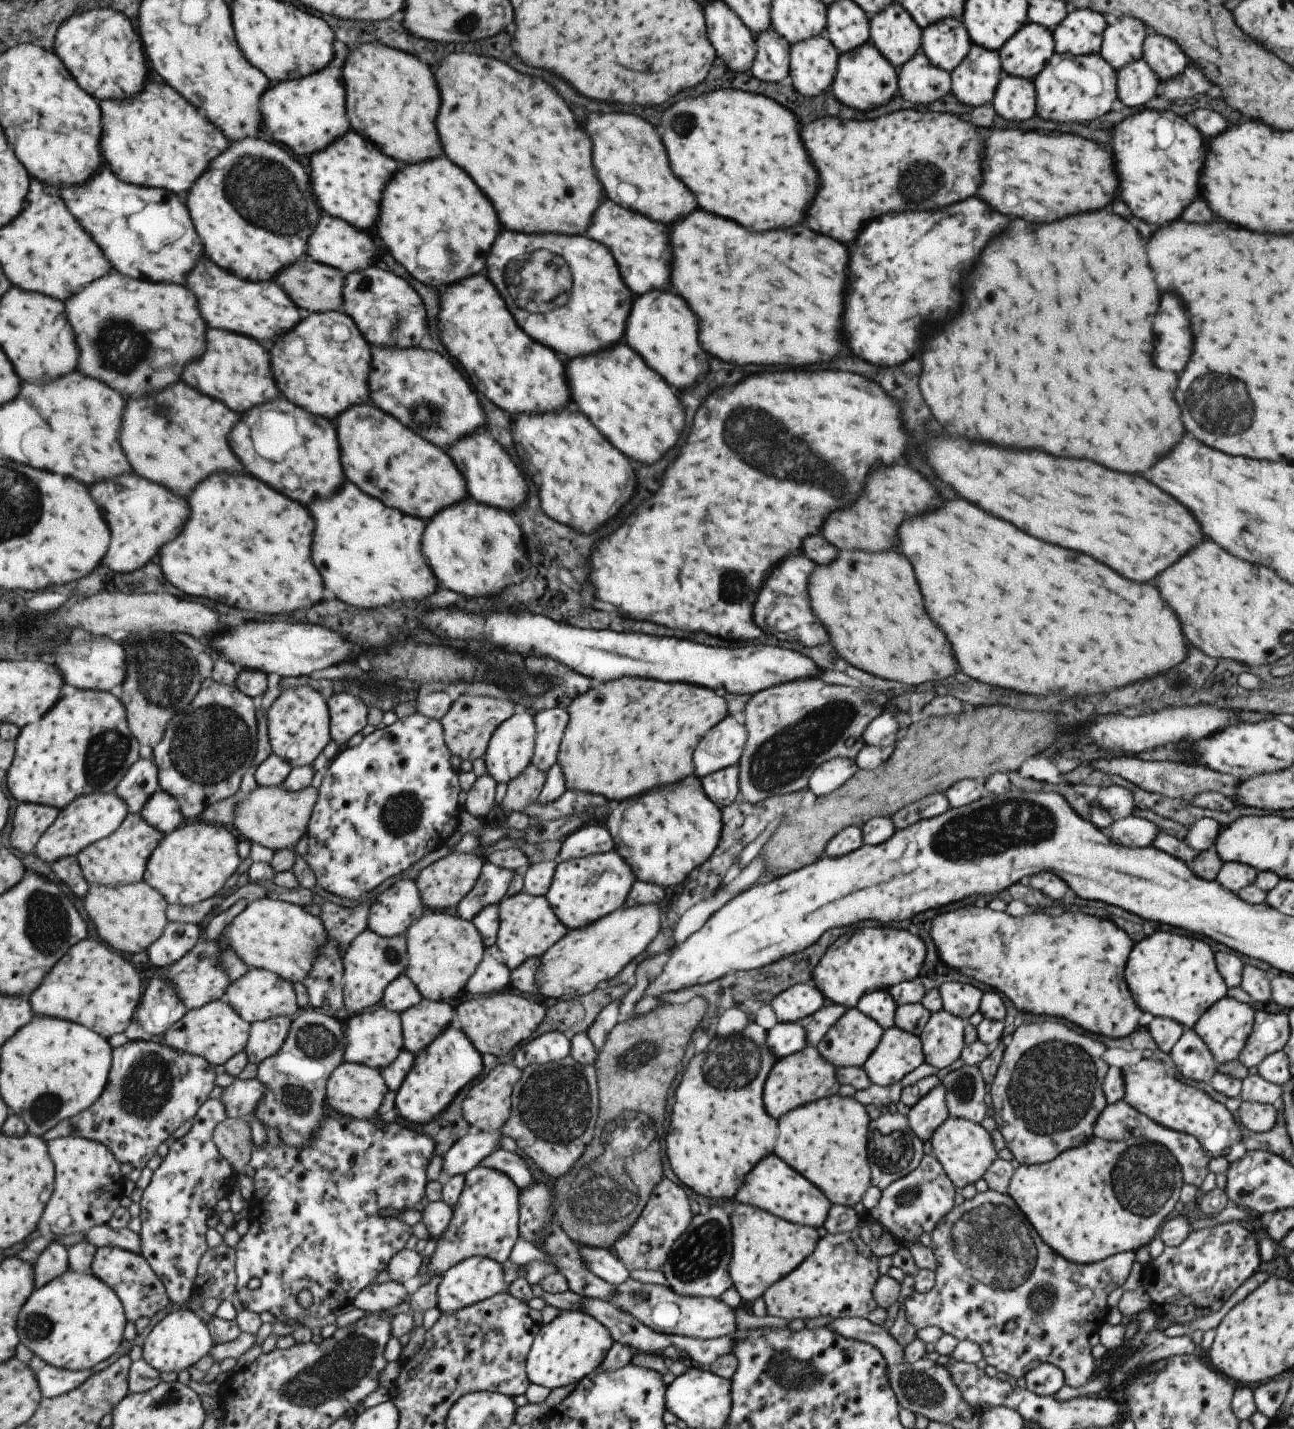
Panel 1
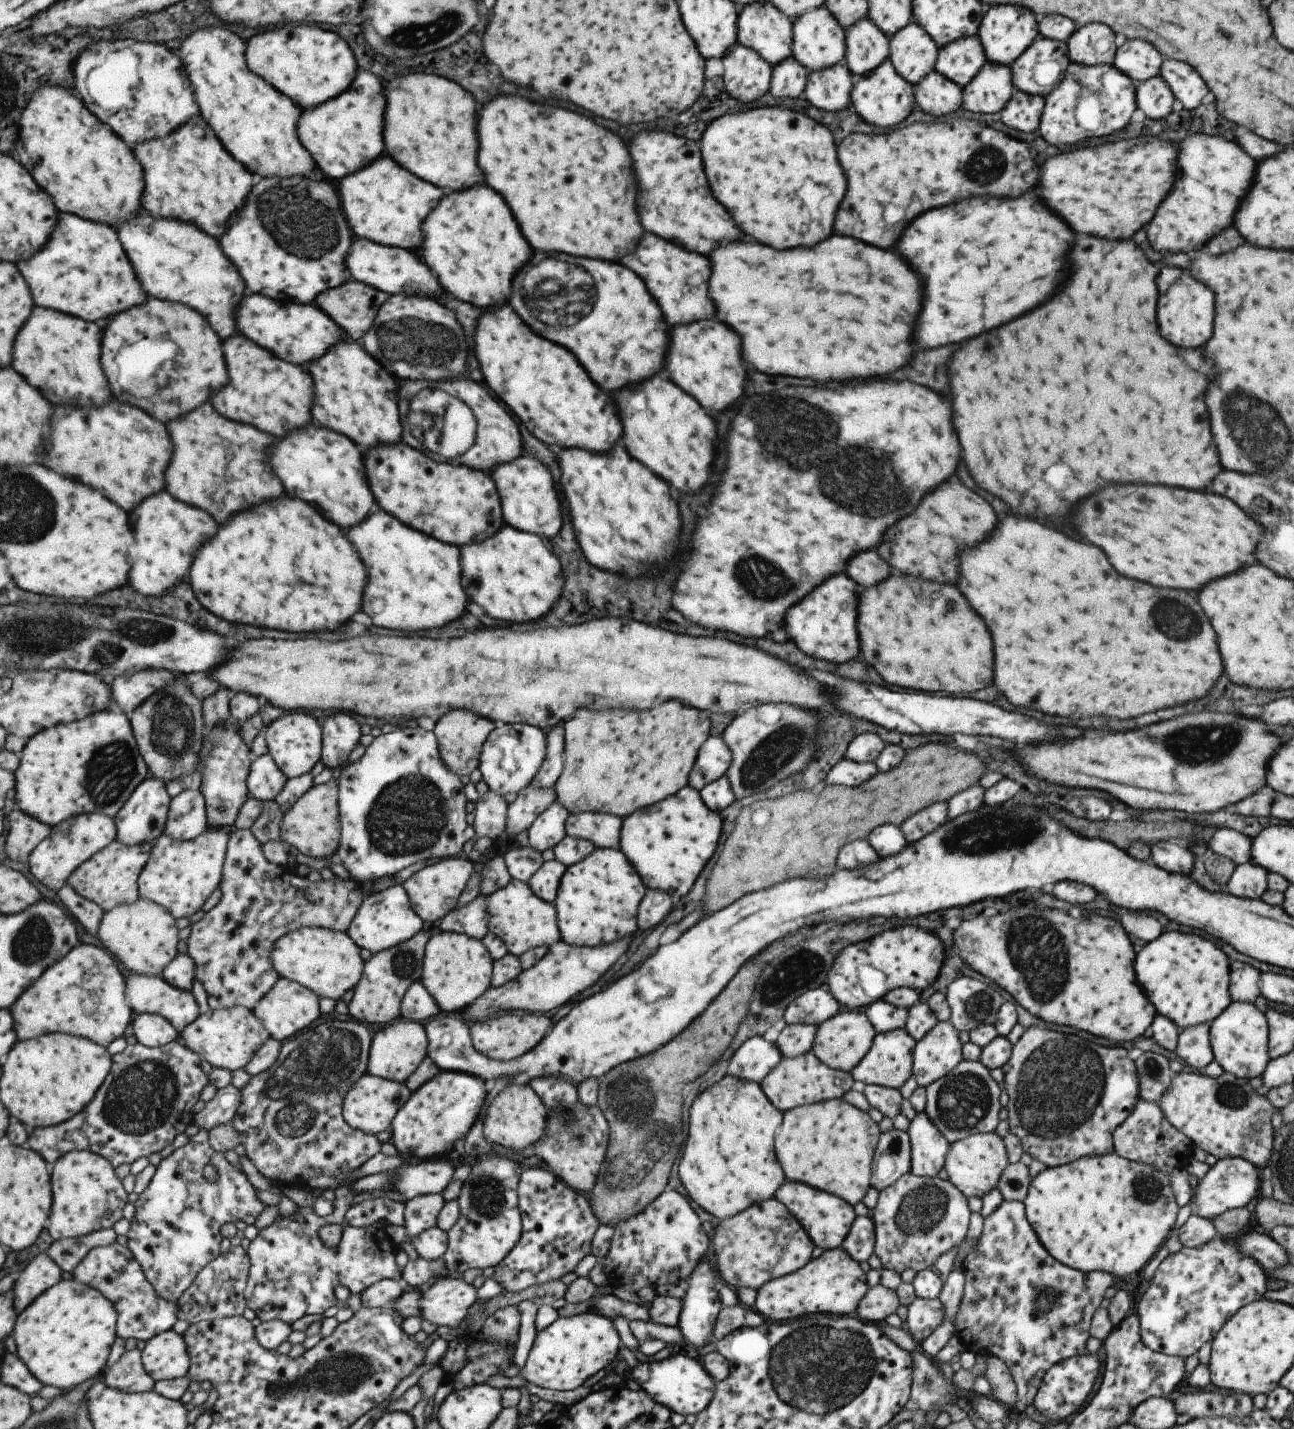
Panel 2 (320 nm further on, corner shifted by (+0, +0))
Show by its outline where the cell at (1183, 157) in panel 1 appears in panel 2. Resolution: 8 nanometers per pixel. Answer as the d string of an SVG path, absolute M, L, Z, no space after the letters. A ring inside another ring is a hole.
M1189 135L1183 144L1179 142L1177 150L1177 182L1145 228L1149 244L1159 252L1195 250L1229 226L1241 198L1251 185L1255 169L1253 158L1249 158L1235 142L1227 142L1220 136Z

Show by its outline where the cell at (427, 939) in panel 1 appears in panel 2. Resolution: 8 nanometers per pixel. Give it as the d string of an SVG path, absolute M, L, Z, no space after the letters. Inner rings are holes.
M441 931L426 948L424 976L421 982L439 1003L444 1014L452 1014L467 1008L491 987L493 958L480 940L463 933Z

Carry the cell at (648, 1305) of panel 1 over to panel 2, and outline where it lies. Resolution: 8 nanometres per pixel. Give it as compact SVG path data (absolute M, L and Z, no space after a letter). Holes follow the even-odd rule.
M740 1302L730 1307L723 1307L716 1316L713 1336L715 1340L723 1338L740 1328L759 1326L765 1318L754 1309L750 1309Z

